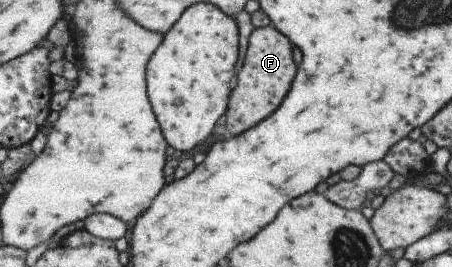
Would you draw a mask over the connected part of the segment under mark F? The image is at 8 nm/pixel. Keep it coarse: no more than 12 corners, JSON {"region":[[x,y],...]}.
{"region":[[254,30],[225,128],[268,119],[299,73],[291,39]]}

